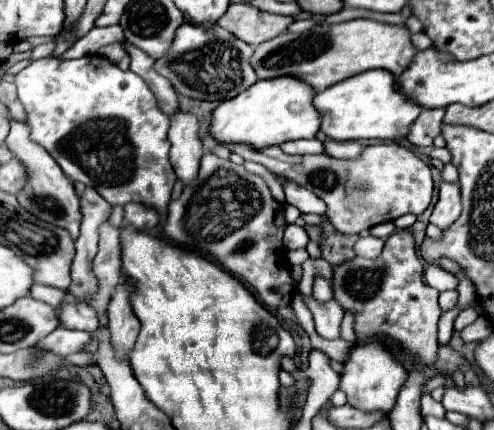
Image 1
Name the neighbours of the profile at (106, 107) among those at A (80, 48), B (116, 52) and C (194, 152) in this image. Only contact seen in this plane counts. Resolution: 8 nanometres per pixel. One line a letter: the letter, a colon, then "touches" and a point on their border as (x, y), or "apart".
A: touches (78, 57)
B: touches (112, 62)
C: touches (169, 150)

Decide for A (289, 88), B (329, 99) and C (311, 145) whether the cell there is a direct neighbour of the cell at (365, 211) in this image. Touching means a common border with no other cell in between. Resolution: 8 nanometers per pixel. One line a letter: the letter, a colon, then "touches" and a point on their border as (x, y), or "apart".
A: touches (252, 147)
B: touches (383, 140)
C: touches (299, 154)

